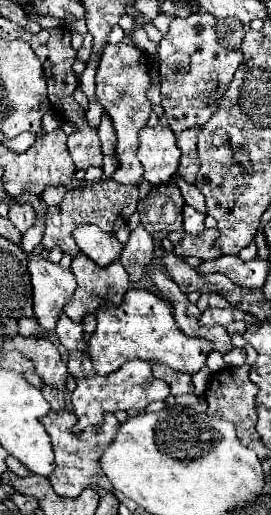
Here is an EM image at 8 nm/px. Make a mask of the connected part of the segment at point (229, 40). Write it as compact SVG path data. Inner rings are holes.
M217 20L216 32L221 44L229 49L240 48L246 34L243 26L239 23L236 23L231 30L227 30L224 20Z

